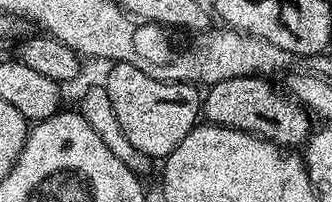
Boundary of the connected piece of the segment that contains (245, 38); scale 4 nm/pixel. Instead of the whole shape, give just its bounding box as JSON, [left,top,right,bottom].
[133,27,293,87]

